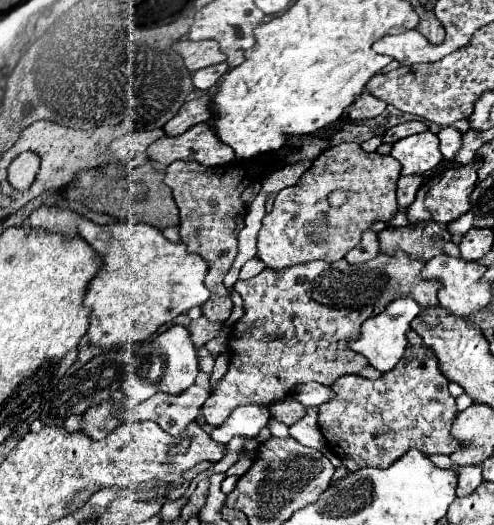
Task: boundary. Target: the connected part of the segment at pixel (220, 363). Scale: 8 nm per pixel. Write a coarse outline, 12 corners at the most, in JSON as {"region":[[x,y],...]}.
{"region":[[221,354],[216,358],[210,375],[210,385],[215,387],[225,375],[229,356]]}

